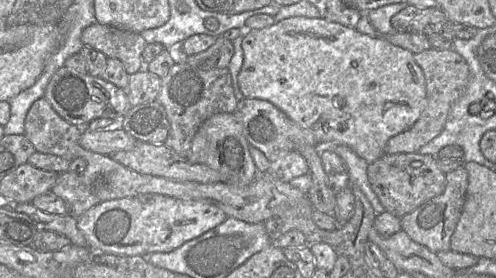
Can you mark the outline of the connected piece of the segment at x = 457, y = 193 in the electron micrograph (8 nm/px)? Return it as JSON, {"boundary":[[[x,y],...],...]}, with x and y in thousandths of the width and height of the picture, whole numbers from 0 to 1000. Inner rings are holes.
{"boundary":[[[933,597],[897,626],[895,691],[851,730],[808,784],[810,827],[837,871],[859,885],[875,910],[909,899],[909,853],[927,788],[944,673],[944,622]]]}

